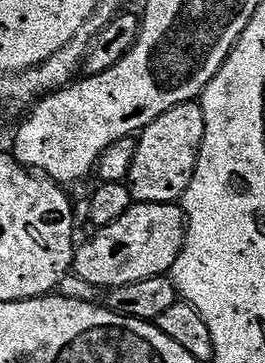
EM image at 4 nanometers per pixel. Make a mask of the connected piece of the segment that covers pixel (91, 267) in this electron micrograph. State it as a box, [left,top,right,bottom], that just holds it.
[73,203,184,289]

